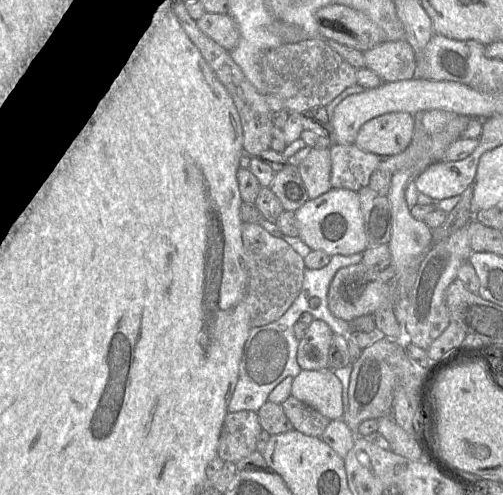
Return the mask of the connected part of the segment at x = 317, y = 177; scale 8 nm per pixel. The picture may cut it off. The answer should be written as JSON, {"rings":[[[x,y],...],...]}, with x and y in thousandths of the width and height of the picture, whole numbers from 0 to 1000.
{"rings":[[[620,299],[592,333],[614,402],[626,402],[660,380],[654,299]]]}

